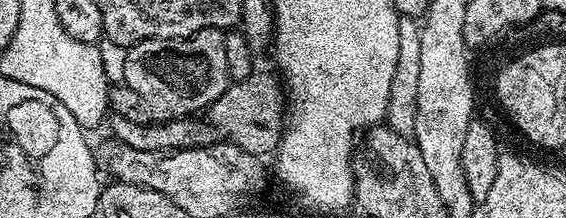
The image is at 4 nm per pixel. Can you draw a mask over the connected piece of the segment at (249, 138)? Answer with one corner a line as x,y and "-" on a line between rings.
256,69
242,81
229,82
227,89
206,111
207,122
219,134
221,131
224,134
221,136
227,142
246,149
246,153
261,157
271,156
279,148
286,126
286,91
281,80
269,71

